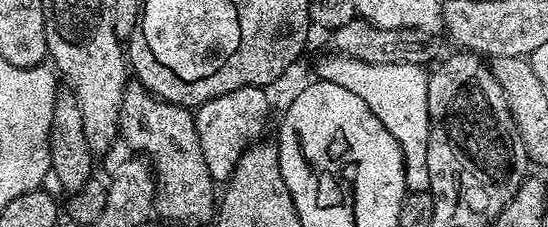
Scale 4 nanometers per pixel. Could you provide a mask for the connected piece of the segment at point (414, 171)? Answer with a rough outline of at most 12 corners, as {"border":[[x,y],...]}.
{"border":[[333,57],[326,76],[367,101],[395,137],[405,186],[428,191],[420,63]]}

